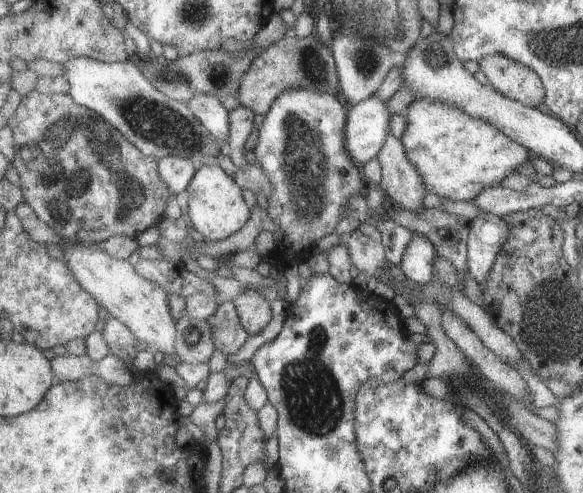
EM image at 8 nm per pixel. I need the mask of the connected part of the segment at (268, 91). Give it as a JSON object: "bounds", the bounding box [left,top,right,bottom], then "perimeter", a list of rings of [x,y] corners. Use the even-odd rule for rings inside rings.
{"bounds":[236,35,339,115],"perimeter":[[[311,35],[306,38],[281,38],[261,53],[255,54],[249,69],[243,74],[236,96],[241,106],[255,115],[265,115],[279,94],[290,89],[306,89],[339,96],[334,59],[328,43],[321,44],[319,39]]]}

